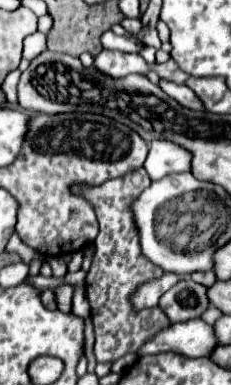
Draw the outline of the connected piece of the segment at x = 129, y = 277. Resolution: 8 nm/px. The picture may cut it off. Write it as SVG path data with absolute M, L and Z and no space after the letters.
M144 168L132 170L120 178L108 180L102 186L78 186L76 192L86 196L86 200L94 206L100 232L94 240L96 254L92 260L90 270L86 272L84 284L86 284L86 298L90 302L90 318L94 324L96 344L94 354L98 362L116 362L128 352L136 352L148 338L152 338L158 330L168 326L166 314L162 314L160 308L146 308L146 310L132 310L130 306L130 294L144 282L160 278L164 272L154 266L146 256L140 252L138 244L138 232L130 214L130 202L150 186L150 176Z

